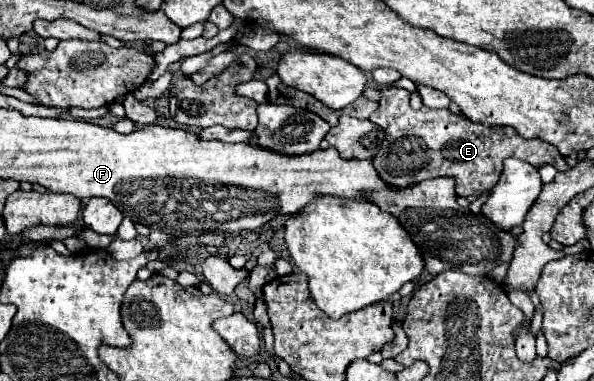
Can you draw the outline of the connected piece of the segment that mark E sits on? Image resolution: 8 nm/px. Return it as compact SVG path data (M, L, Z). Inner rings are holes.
M383 86L379 94L379 108L369 116L369 120L383 128L385 142L373 158L373 166L381 180L391 188L409 188L427 178L451 176L455 178L455 194L475 202L497 184L505 158L519 158L535 168L551 164L559 172L569 168L555 146L541 140L525 140L509 126L485 128L481 124L473 124L463 114L453 114L447 108L433 110L423 106L413 110L409 106L411 92L393 86Z

